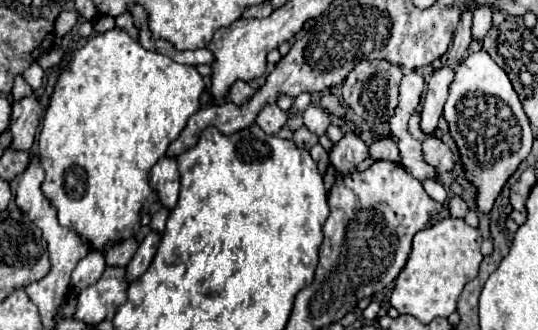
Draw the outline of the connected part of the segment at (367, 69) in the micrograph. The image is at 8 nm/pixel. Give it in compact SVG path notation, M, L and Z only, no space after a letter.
M363 60L349 72L345 78L341 90L343 90L343 102L363 120L367 120L371 126L387 124L395 116L395 108L399 102L399 84L403 80L403 74L397 66L385 62L385 60Z

